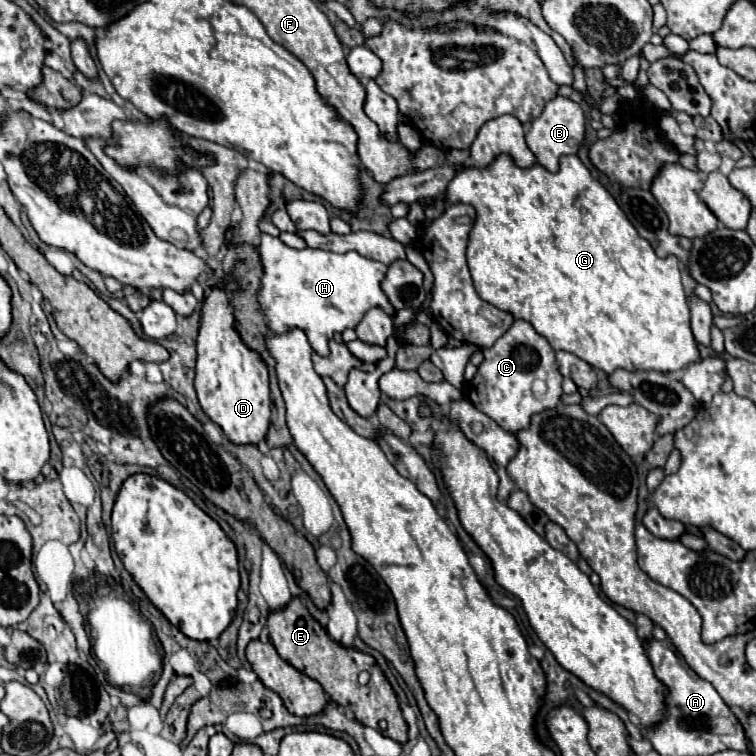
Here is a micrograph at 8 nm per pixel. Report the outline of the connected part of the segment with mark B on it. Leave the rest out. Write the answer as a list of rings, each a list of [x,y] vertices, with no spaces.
[[[557,96],[551,102],[547,102],[543,114],[533,120],[529,132],[527,132],[527,146],[535,154],[537,164],[547,168],[549,172],[557,172],[559,158],[563,155],[576,154],[585,137],[585,115],[581,106],[569,98]]]

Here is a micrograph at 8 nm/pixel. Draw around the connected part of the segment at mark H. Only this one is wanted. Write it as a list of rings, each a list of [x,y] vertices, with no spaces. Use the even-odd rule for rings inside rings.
[[[261,234],[261,260],[265,274],[259,302],[271,332],[283,334],[291,332],[291,328],[299,328],[307,334],[311,348],[321,356],[329,354],[329,338],[335,332],[353,328],[369,308],[381,306],[389,316],[395,316],[393,306],[379,286],[387,266],[363,258],[357,252],[335,254],[319,248],[295,250],[275,236]],[[341,258],[347,258],[347,262]]]

